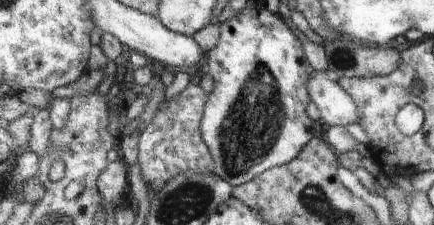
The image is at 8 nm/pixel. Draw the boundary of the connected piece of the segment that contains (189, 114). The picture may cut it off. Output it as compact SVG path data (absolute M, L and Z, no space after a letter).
M193 83L177 96L166 98L158 104L158 109L150 123L138 134L138 162L144 181L151 185L152 181L161 179L170 181L178 173L212 173L214 163L212 155L201 136L200 122L208 94Z

